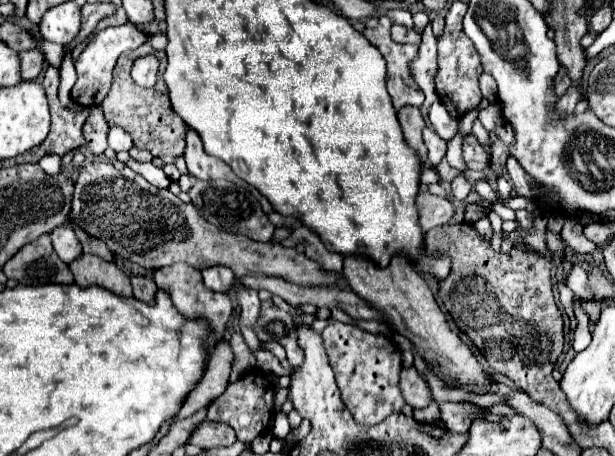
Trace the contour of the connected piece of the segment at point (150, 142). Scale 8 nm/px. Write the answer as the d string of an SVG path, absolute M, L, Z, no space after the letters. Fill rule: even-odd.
M142 44L140 48L132 50L132 52L124 52L114 68L114 80L112 80L112 88L106 94L106 98L100 102L100 108L104 112L104 118L108 122L108 126L120 126L124 128L130 136L136 148L140 150L148 150L154 156L160 156L166 164L174 162L176 156L184 154L184 132L186 132L186 124L180 120L180 116L174 114L172 106L170 106L170 98L168 98L168 88L164 84L164 68L166 68L166 52L164 50L154 50L150 44ZM146 54L154 54L160 60L160 70L158 70L158 82L154 84L154 88L142 88L138 86L132 76L130 76L130 68L134 64L136 58L146 56Z

